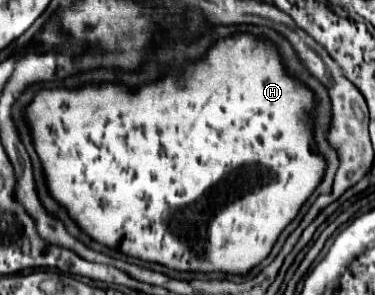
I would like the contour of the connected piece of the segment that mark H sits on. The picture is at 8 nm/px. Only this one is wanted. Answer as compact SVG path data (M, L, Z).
M238 32L218 40L210 48L208 55L195 65L190 65L190 75L181 79L167 75L151 84L146 84L136 92L114 82L105 84L84 84L80 88L36 88L32 102L24 108L24 120L28 124L34 150L40 158L46 188L50 196L68 212L76 226L88 234L98 244L116 248L118 252L150 262L162 264L178 272L224 272L224 274L248 274L254 266L264 262L276 244L280 232L296 218L302 204L310 198L316 186L326 174L326 160L314 146L314 120L312 110L316 108L314 92L292 78L282 62L282 56L268 38L258 38L250 32Z

